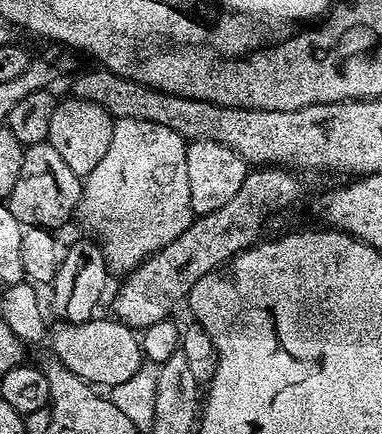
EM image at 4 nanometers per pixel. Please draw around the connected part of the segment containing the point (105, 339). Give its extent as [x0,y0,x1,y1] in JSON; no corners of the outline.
[48,316,144,388]

